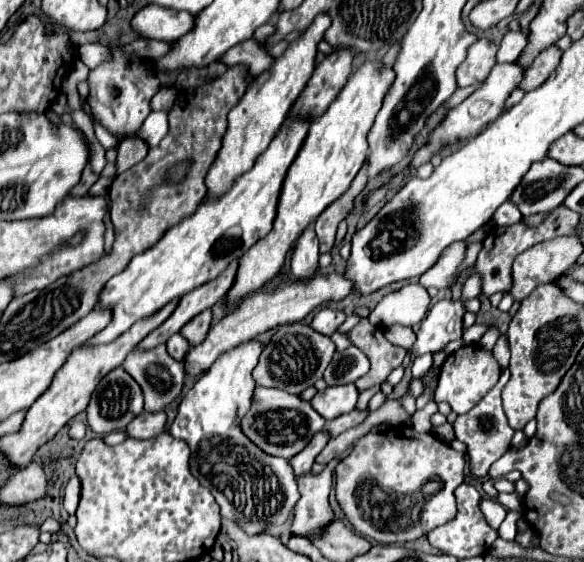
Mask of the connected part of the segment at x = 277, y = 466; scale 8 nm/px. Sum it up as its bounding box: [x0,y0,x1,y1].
[167,341,299,535]

